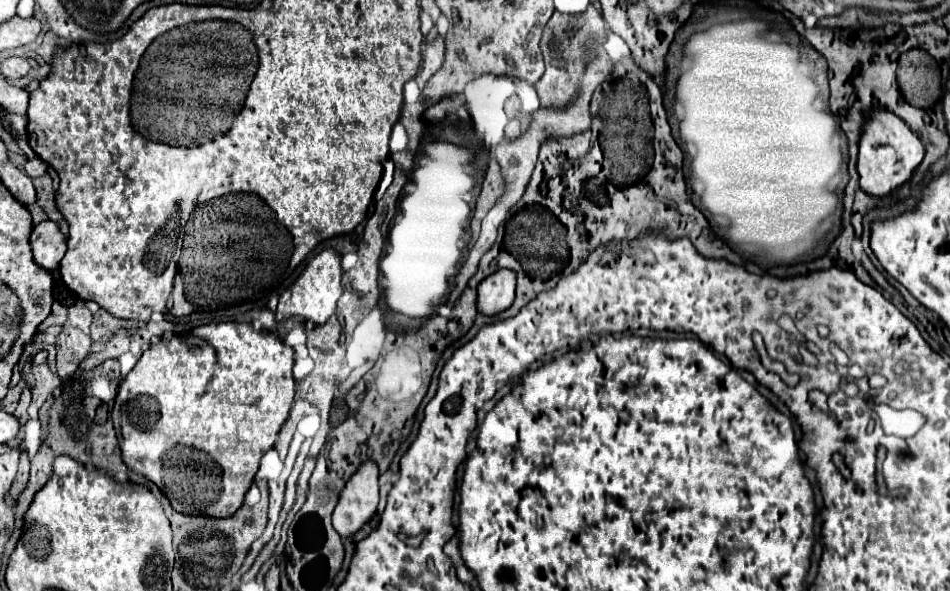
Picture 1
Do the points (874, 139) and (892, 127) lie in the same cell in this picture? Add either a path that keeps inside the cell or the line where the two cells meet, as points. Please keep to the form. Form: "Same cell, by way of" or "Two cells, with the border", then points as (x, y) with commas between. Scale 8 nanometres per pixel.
Same cell, by way of (883, 134)

